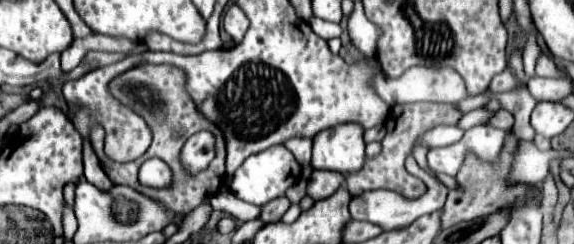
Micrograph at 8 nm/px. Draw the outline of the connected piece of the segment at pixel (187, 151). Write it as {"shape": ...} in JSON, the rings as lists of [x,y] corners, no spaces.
{"shape":[[[209,132],[193,134],[181,150],[181,160],[185,162],[185,168],[193,174],[205,170],[205,166],[213,160],[213,156],[215,156],[215,138]]]}

